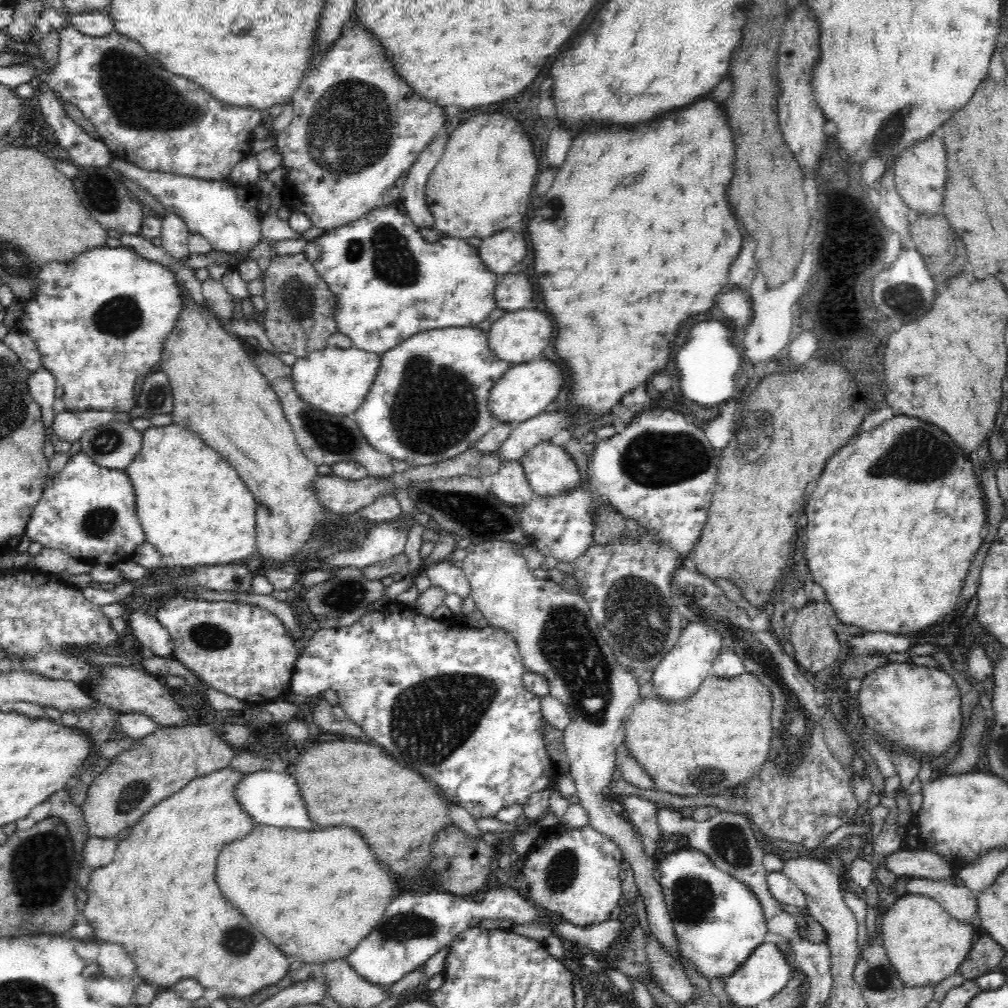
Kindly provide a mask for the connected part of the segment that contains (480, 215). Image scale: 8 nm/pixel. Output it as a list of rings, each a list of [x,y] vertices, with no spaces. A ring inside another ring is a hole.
[[[478,114],[468,118],[450,134],[441,159],[425,186],[425,201],[434,217],[433,228],[443,236],[459,239],[472,236],[483,239],[504,228],[512,228],[526,216],[536,174],[538,162],[534,158],[534,146],[510,114]]]

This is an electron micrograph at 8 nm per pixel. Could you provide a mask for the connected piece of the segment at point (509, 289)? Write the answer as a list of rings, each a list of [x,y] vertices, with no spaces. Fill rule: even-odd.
[[[517,270],[508,272],[499,278],[495,289],[497,308],[514,312],[526,308],[534,298],[532,282],[526,274],[520,274]]]

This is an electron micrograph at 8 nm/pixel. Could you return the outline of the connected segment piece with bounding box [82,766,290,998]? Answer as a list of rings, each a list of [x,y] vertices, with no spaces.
[[[228,766],[194,778],[185,788],[161,800],[148,814],[144,814],[127,838],[117,840],[112,862],[93,869],[82,914],[94,927],[94,940],[124,946],[136,965],[140,981],[164,990],[181,978],[190,977],[204,988],[216,988],[220,996],[244,998],[264,986],[268,988],[270,984],[277,983],[288,972],[287,956],[258,930],[252,932],[252,926],[242,912],[222,896],[214,876],[216,858],[226,842],[234,842],[234,838],[250,834],[256,825],[234,800],[234,788],[245,776]]]

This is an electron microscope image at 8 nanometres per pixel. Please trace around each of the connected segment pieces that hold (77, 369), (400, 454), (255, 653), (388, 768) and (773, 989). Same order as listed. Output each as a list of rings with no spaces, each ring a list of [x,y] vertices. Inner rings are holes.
[[[94,247],[92,250],[78,254],[74,261],[48,262],[46,266],[35,276],[35,284],[32,286],[31,298],[24,300],[23,310],[20,317],[14,324],[15,328],[28,335],[36,342],[40,356],[41,366],[48,369],[55,377],[57,386],[64,390],[63,401],[66,405],[66,413],[79,414],[85,411],[108,411],[114,413],[129,413],[133,408],[138,406],[134,398],[134,388],[136,380],[140,376],[146,376],[162,358],[163,340],[171,334],[174,328],[174,322],[178,320],[178,314],[182,313],[182,292],[180,284],[177,283],[174,273],[169,268],[160,265],[156,261],[149,261],[126,247]]]
[[[478,328],[426,330],[414,334],[380,355],[376,378],[366,399],[354,412],[354,420],[378,452],[402,460],[412,468],[454,458],[472,449],[480,437],[496,425],[487,406],[490,390],[509,367],[506,361],[494,356],[494,351],[487,345],[487,333]]]
[[[174,597],[158,608],[155,617],[173,640],[175,659],[214,690],[253,705],[263,705],[272,700],[282,699],[282,696],[290,692],[294,665],[300,651],[295,645],[291,631],[268,609],[237,601]]]
[[[324,742],[312,750],[302,751],[302,758],[296,764],[294,776],[297,786],[302,789],[302,797],[309,820],[322,826],[340,826],[346,824],[356,828],[362,838],[370,844],[372,852],[382,860],[392,872],[402,878],[414,880],[426,876],[426,862],[430,862],[430,842],[442,826],[452,826],[449,808],[436,794],[430,784],[416,772],[398,766],[392,758],[384,756],[382,748],[358,744],[358,742]]]
[[[762,941],[753,950],[751,956],[746,958],[741,968],[732,973],[723,983],[726,994],[734,1004],[738,1004],[740,1007],[755,1007],[760,1003],[770,1002],[771,998],[786,986],[791,974],[790,963],[778,949],[778,945],[774,942]]]

